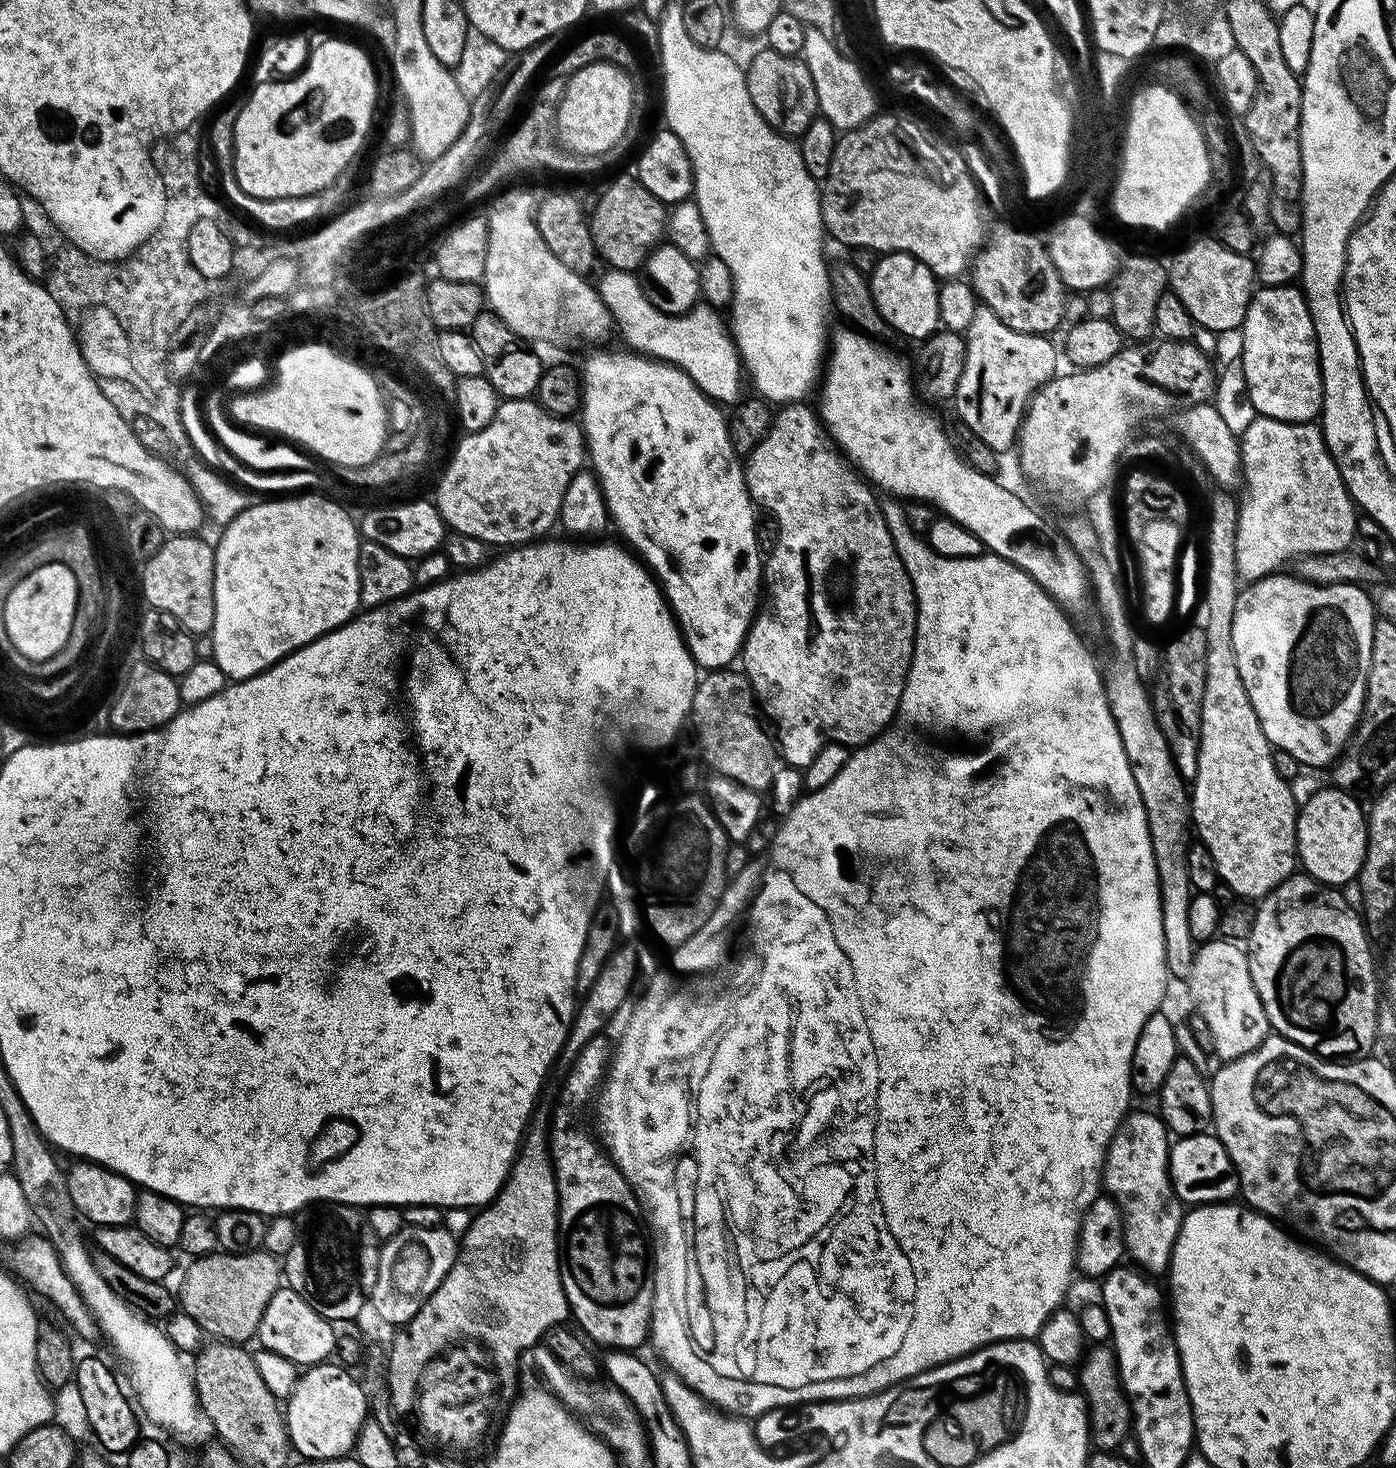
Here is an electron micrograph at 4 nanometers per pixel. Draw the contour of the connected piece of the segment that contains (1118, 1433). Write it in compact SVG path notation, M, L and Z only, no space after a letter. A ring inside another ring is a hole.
M1097 1343L1085 1351L1078 1365L1078 1388L1088 1410L1091 1443L1101 1452L1119 1449L1121 1442L1129 1439L1133 1414L1128 1395L1120 1381L1116 1353L1107 1343Z

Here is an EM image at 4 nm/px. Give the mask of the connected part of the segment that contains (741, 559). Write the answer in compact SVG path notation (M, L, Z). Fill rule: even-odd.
M604 352L582 368L582 413L584 412L582 428L586 433L587 447L590 449L590 460L591 463L592 460L596 463L594 472L603 489L607 515L611 523L616 523L620 527L621 534L629 540L635 553L645 562L645 565L653 573L660 574L660 564L656 564L656 560L652 560L652 552L644 548L648 540L652 540L652 544L656 544L657 549L664 548L664 552L668 552L672 560L680 560L680 568L684 568L686 573L690 594L686 598L676 598L671 601L670 608L674 613L674 619L684 637L684 643L688 645L688 652L697 665L704 670L724 670L731 665L728 664L731 660L733 663L739 657L740 649L744 647L744 640L748 636L748 629L752 627L758 611L756 595L762 592L762 554L760 558L760 548L756 545L756 513L758 512L748 494L744 469L738 459L735 446L732 445L729 421L724 418L725 409L706 395L677 367L648 359L643 354L628 355L630 356L611 356L610 353Z

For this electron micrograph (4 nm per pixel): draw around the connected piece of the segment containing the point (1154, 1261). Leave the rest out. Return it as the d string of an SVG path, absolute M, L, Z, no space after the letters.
M1155 1111L1134 1112L1125 1115L1108 1143L1108 1153L1104 1155L1102 1184L1107 1195L1116 1201L1124 1215L1127 1255L1133 1256L1145 1268L1145 1273L1167 1273L1172 1263L1176 1239L1184 1225L1186 1208L1172 1189L1172 1179L1168 1173L1168 1127Z

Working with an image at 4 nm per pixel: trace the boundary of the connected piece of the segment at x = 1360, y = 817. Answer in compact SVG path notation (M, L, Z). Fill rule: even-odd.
M1339 786L1324 788L1316 792L1308 801L1301 803L1296 818L1296 847L1298 849L1298 860L1303 871L1313 876L1322 884L1329 886L1344 886L1347 880L1355 881L1360 874L1360 868L1364 864L1366 854L1366 842L1368 841L1368 821L1365 809L1360 809L1358 801L1352 797L1351 791Z

